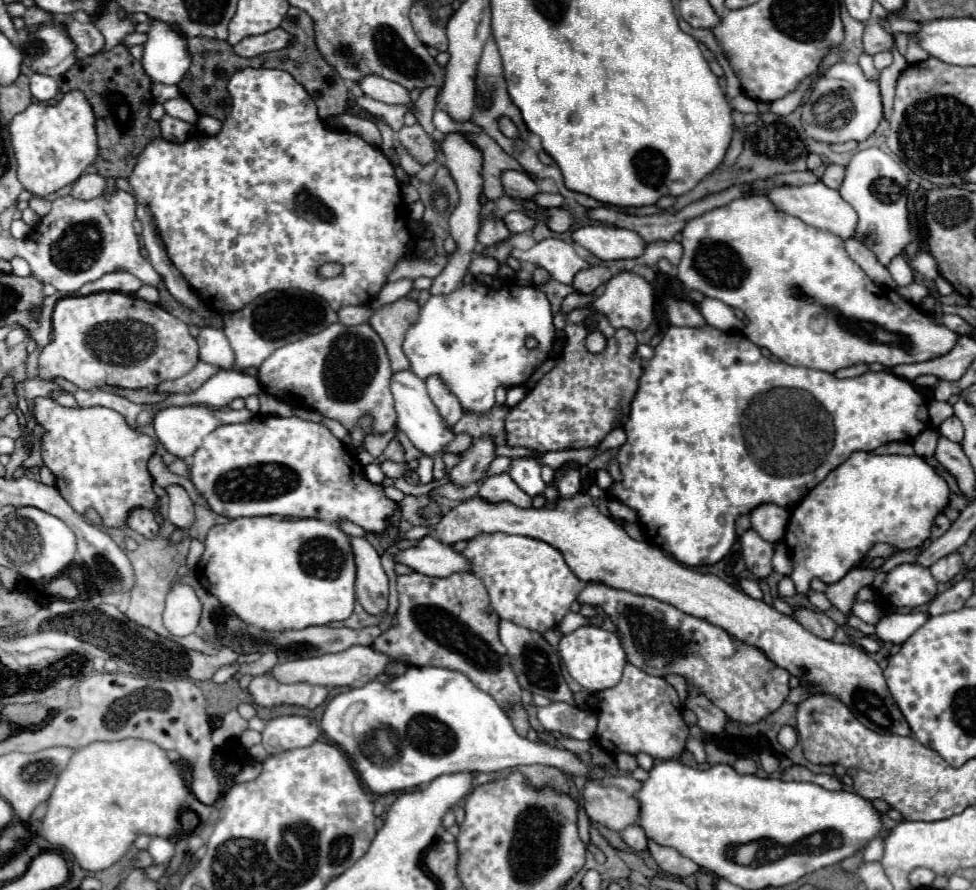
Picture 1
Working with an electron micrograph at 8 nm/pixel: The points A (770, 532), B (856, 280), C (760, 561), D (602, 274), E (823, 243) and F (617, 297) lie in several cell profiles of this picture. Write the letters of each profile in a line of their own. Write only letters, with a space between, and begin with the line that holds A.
A
B E
C
D
F

